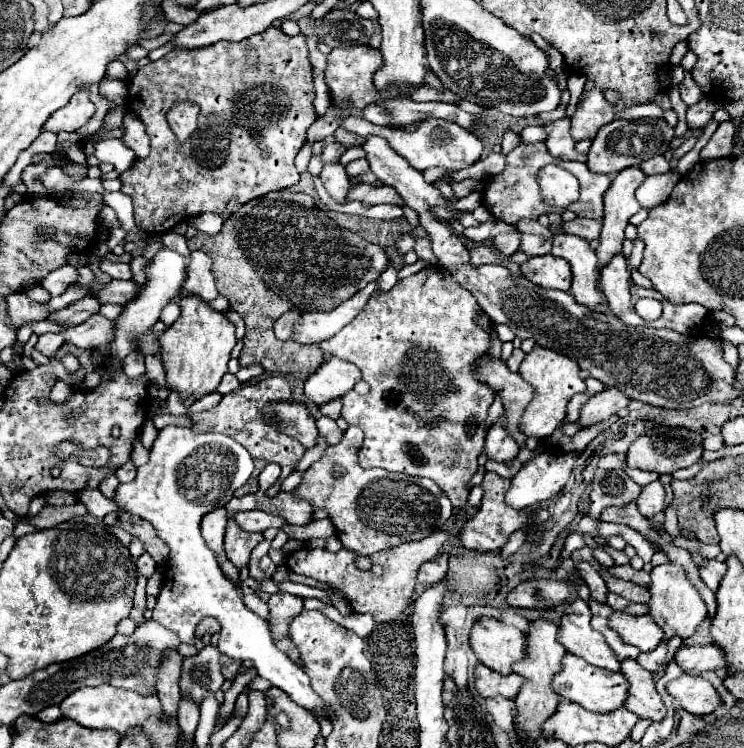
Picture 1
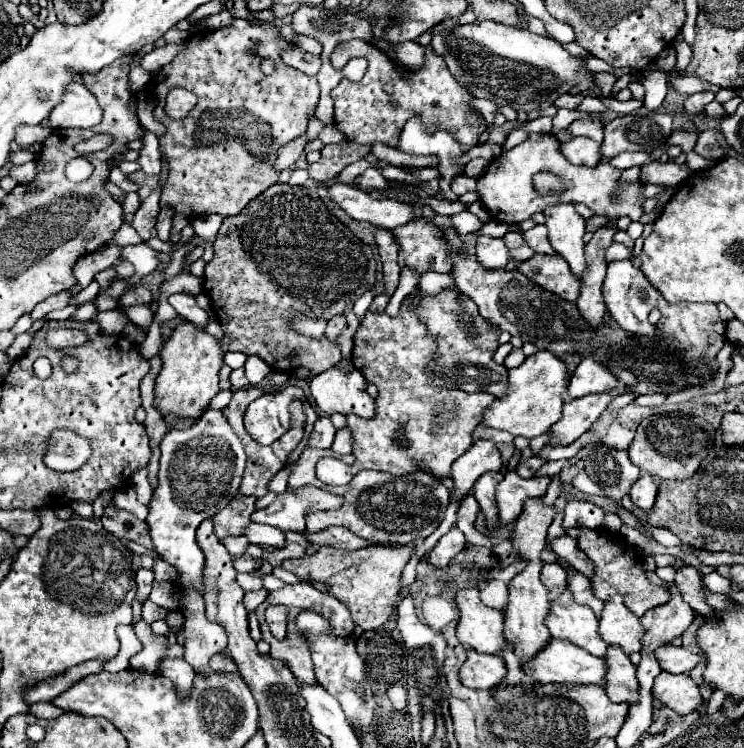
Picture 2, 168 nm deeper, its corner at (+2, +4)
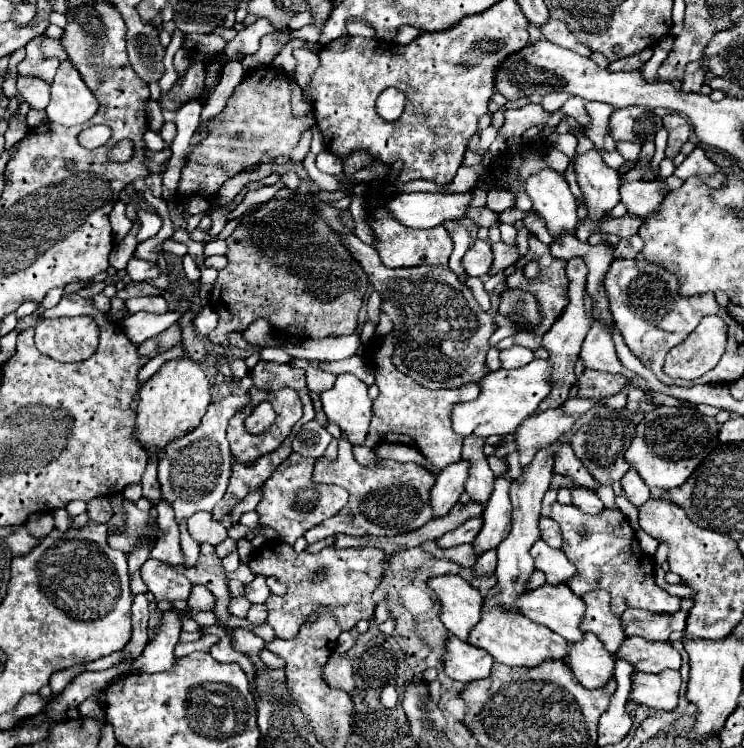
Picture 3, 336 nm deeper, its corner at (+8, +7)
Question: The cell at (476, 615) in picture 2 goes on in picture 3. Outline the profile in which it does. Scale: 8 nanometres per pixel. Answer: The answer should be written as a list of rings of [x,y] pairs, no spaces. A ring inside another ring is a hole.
[[[443,574],[427,580],[427,586],[435,592],[441,612],[439,618],[445,628],[461,640],[467,640],[471,628],[481,618],[483,596],[459,574]]]

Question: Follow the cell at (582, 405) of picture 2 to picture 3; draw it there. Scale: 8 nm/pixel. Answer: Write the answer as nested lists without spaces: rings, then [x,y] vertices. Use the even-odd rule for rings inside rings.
[[[561,408],[527,418],[527,422],[523,422],[523,426],[519,426],[519,430],[515,432],[521,466],[527,466],[539,448],[557,442],[567,430],[571,430],[575,420],[577,416],[563,414]]]

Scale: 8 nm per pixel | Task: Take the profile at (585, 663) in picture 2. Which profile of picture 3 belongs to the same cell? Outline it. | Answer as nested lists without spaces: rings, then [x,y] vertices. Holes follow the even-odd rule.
[[[485,596],[483,598],[483,618],[479,620],[479,626],[471,630],[471,638],[467,638],[469,644],[487,650],[497,662],[503,662],[507,666],[539,666],[545,660],[557,660],[567,656],[567,640],[555,634],[553,630],[547,630],[547,626],[535,624],[523,614],[507,614],[495,598]]]

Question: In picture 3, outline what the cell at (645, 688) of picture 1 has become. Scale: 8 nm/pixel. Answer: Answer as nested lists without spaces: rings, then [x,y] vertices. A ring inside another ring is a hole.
[[[591,632],[583,634],[583,642],[567,644],[567,664],[575,678],[587,688],[599,688],[613,678],[615,658],[603,648]]]

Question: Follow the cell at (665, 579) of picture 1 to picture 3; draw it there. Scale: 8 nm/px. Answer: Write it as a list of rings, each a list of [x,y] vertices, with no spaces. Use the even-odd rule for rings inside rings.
[[[625,610],[621,622],[627,636],[641,636],[651,642],[666,642],[671,632],[685,630],[687,612],[679,610],[675,614],[655,614],[647,610]]]

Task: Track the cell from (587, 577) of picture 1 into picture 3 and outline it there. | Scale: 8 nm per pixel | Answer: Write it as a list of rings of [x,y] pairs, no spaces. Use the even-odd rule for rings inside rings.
[[[541,516],[541,518],[539,518],[539,530],[541,530],[541,538],[547,540],[547,544],[549,544],[551,548],[561,548],[563,538],[561,538],[559,524],[557,524],[555,520]]]

